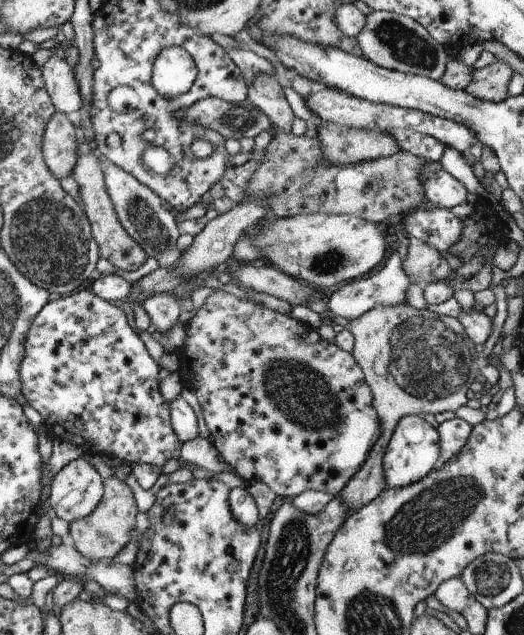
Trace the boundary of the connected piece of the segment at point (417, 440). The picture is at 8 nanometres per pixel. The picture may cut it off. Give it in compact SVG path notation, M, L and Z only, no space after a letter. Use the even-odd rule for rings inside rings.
M418 415L402 417L389 439L384 459L382 459L386 488L400 489L423 480L436 468L438 459L440 459L440 444L437 425L431 419Z

